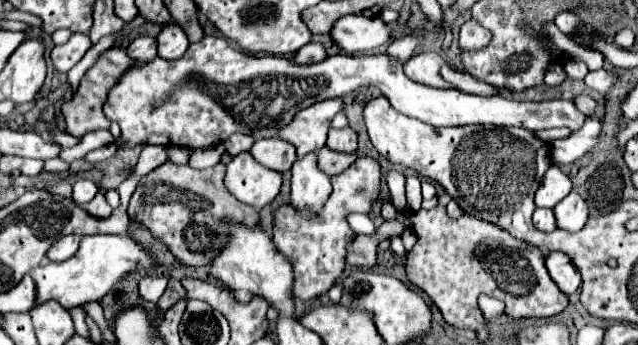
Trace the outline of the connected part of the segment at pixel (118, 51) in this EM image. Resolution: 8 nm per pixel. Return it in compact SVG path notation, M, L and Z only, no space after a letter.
M111 46L109 50L105 50L97 58L97 62L83 76L83 80L81 80L79 90L75 92L75 96L69 98L63 104L63 108L61 108L63 118L65 118L65 132L67 134L71 134L75 138L81 138L83 134L87 134L91 130L109 128L109 120L103 114L103 104L105 104L105 98L107 98L107 90L121 78L121 72L127 70L127 66L133 66L133 62L135 60L131 60L123 48L115 48L115 46Z

